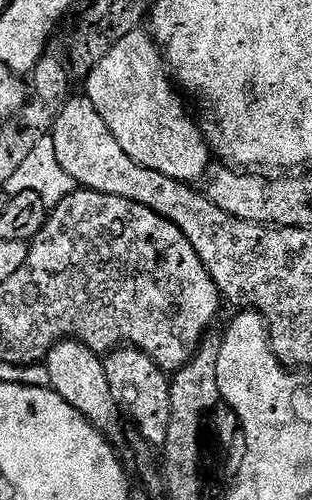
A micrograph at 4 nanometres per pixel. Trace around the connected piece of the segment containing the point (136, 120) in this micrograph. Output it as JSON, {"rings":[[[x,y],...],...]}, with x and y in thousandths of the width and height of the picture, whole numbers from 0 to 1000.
{"rings":[[[452,56],[423,60],[394,72],[394,80],[381,80],[381,88],[369,88],[369,96],[356,96],[356,104],[343,104],[343,112],[330,112],[324,126],[285,146],[279,194],[292,208],[304,208],[317,232],[330,232],[330,248],[356,256],[356,272],[381,280],[394,304],[407,304],[433,328],[458,328],[458,336],[484,336],[484,344],[522,344],[522,352],[548,352],[548,360],[564,364],[628,366],[628,356],[635,362],[657,354],[657,340],[676,328],[676,302],[657,290],[641,250],[593,214],[596,198],[574,186],[535,138],[516,94],[487,66],[465,62],[462,68],[458,62]]]}

